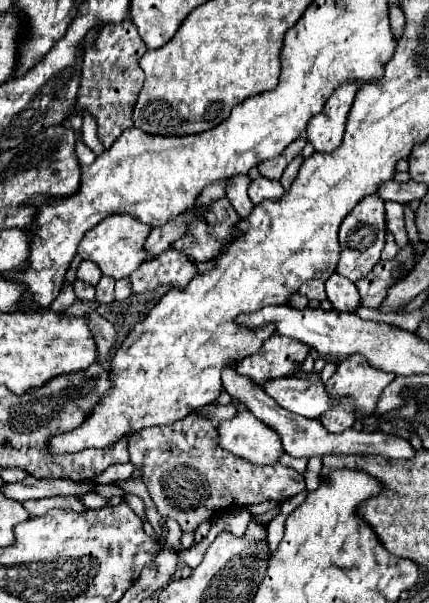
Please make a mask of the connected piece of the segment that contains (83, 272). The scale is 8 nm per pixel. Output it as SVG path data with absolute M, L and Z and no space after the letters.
M81 261L81 265L77 267L77 279L91 283L91 285L97 285L101 279L101 271L93 261Z

